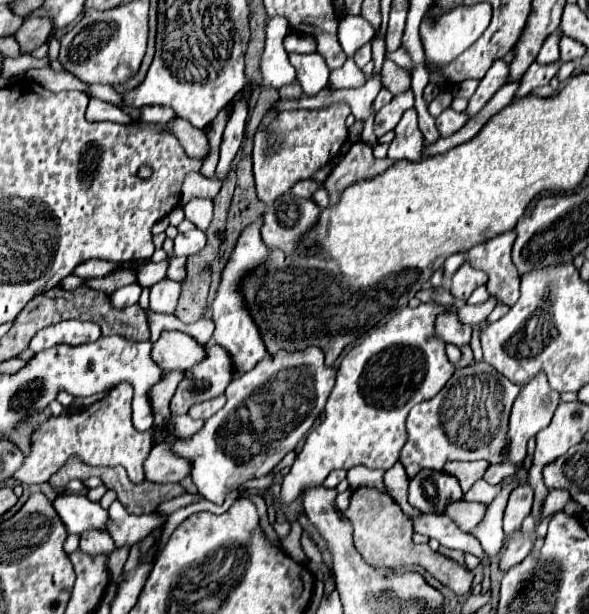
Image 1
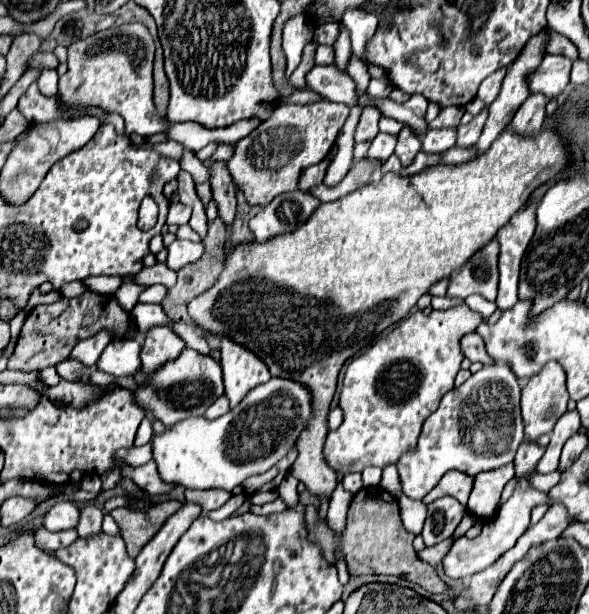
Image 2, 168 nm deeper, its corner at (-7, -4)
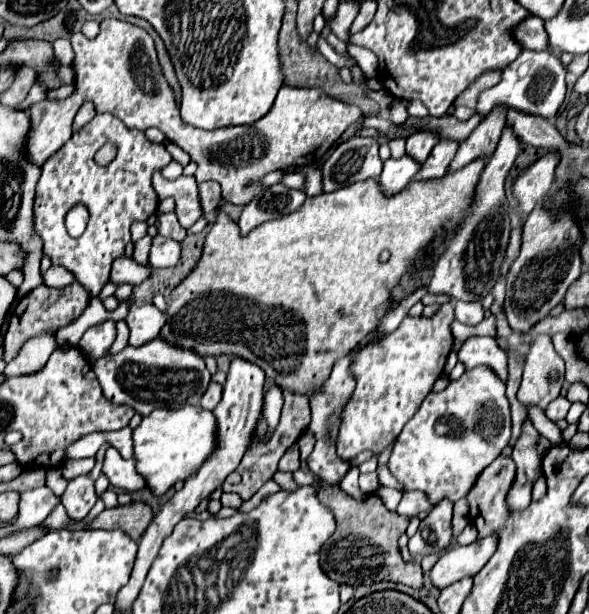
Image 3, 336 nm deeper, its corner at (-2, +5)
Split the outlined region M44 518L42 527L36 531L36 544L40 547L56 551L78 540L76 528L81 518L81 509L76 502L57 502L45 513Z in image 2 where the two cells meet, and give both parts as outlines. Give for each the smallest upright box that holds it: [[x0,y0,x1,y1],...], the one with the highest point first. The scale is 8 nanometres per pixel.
[[42,500,81,532],[36,527,78,551]]

